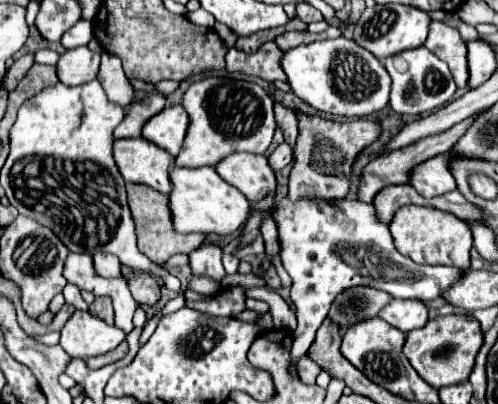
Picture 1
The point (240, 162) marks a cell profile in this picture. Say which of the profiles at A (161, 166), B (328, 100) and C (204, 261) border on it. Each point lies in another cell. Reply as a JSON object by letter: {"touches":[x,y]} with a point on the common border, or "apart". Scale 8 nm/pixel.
{"A":"apart","B":"apart","C":"apart"}

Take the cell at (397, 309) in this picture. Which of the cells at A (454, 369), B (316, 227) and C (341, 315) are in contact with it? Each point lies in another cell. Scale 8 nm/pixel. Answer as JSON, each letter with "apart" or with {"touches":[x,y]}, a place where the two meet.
{"A":{"touches":[417,328]},"B":{"touches":[406,299]},"C":{"touches":[384,306]}}

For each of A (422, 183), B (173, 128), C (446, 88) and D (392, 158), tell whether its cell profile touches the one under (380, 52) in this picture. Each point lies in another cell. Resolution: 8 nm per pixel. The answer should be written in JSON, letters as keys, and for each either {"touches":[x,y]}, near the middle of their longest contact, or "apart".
{"A":"apart","B":"apart","C":{"touches":[402,50]},"D":"apart"}

